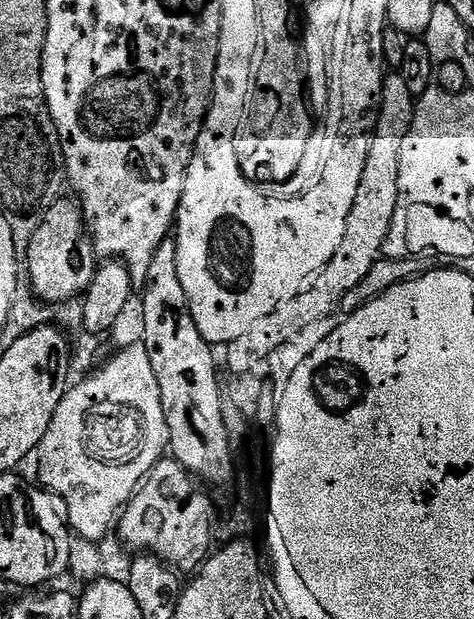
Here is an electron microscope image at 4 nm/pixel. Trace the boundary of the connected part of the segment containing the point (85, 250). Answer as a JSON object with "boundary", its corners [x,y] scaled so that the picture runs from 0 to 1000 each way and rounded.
{"boundary":[[[120,321],[118,330],[86,354],[80,370],[68,378],[63,396],[55,401],[59,457],[70,477],[86,489],[127,489],[141,483],[171,481],[194,459],[207,430],[207,414],[181,378],[169,336],[146,321]]]}

